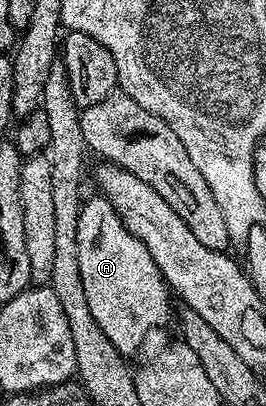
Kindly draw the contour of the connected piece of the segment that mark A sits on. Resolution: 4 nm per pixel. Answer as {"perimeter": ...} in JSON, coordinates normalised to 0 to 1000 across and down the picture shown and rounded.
{"perimeter":[[[361,480],[338,495],[316,498],[297,530],[297,569],[289,571],[289,616],[297,618],[297,677],[312,677],[312,717],[327,727],[327,756],[357,796],[372,796],[372,815],[402,825],[447,867],[489,874],[545,840],[545,828],[571,810],[620,800],[643,791],[643,714],[624,702],[598,658],[583,658],[583,638],[568,623],[477,559],[462,559],[462,539],[417,510],[417,500],[391,480]]]}

